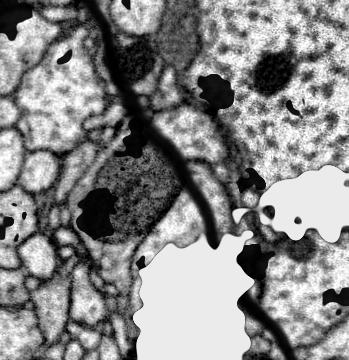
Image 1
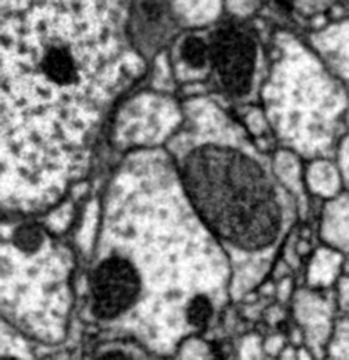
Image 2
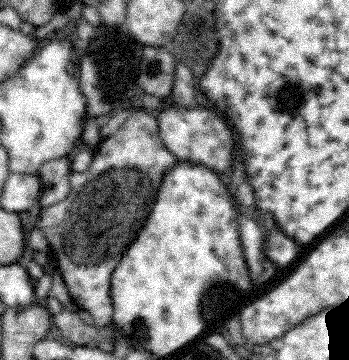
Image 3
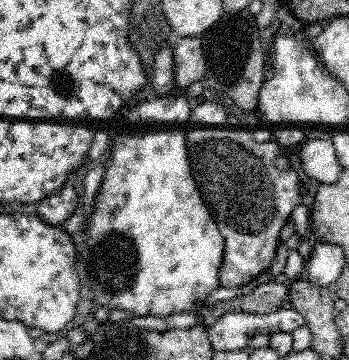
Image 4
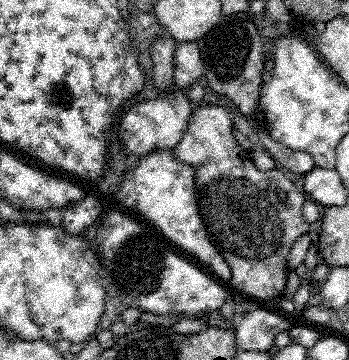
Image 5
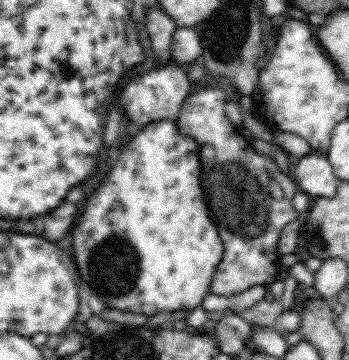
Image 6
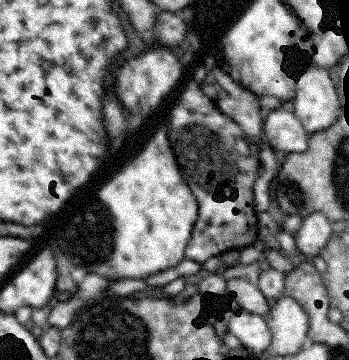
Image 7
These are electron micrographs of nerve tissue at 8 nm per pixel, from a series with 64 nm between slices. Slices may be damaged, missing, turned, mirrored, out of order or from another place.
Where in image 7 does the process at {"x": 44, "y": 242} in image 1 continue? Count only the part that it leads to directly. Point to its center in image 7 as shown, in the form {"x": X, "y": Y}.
{"x": 315, "y": 233}

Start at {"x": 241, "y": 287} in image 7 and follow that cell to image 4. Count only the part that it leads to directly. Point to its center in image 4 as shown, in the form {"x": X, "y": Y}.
{"x": 283, "y": 343}

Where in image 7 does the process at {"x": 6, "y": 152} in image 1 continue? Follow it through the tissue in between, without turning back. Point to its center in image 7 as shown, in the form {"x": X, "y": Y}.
{"x": 317, "y": 105}

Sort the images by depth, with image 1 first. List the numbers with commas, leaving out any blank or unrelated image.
1, 2, 3, 4, 5, 6, 7

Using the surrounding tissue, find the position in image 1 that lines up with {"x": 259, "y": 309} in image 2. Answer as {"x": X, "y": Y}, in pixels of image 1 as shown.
{"x": 102, "y": 303}

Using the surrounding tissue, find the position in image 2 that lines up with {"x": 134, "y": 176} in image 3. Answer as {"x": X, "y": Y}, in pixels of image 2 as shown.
{"x": 207, "y": 157}

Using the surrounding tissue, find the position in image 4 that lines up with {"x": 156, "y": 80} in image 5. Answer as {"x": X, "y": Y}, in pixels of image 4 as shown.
{"x": 157, "y": 75}

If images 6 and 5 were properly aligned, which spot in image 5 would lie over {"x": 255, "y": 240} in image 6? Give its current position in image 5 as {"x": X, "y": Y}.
{"x": 263, "y": 256}

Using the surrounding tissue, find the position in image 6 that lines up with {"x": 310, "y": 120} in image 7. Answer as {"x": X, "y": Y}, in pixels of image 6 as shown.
{"x": 339, "y": 165}

